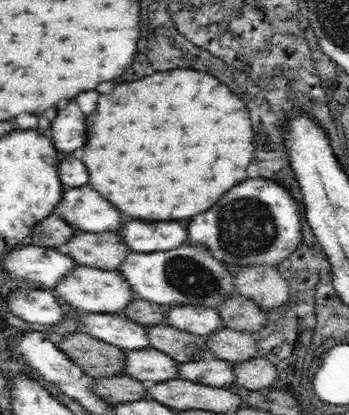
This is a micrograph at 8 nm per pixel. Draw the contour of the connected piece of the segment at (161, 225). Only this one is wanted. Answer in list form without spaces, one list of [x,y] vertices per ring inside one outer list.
[[[124,222],[120,238],[136,252],[156,252],[178,248],[186,240],[186,228],[180,222]]]

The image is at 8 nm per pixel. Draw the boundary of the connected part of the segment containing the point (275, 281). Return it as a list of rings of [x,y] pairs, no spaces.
[[[248,266],[234,276],[236,292],[251,299],[262,310],[286,304],[288,300],[288,282],[278,274],[274,266]]]

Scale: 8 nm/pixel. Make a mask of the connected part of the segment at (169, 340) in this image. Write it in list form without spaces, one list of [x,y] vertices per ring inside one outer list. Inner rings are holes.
[[[166,323],[146,328],[152,349],[169,354],[179,364],[209,357],[206,336],[192,334]]]

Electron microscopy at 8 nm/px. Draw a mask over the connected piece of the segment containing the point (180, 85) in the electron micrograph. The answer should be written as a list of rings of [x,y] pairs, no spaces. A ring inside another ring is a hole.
[[[166,70],[152,74],[150,78],[142,78],[136,82],[124,82],[114,88],[112,96],[106,98],[106,94],[100,96],[98,108],[94,114],[86,118],[86,130],[88,130],[88,140],[84,144],[84,164],[90,174],[90,186],[98,190],[104,198],[108,198],[120,212],[134,216],[134,218],[148,218],[148,220],[182,220],[190,218],[194,214],[206,212],[210,206],[214,206],[226,190],[234,186],[234,182],[246,180],[246,166],[254,158],[254,134],[252,134],[252,122],[248,108],[244,102],[222,82],[218,82],[214,76],[198,70]]]

